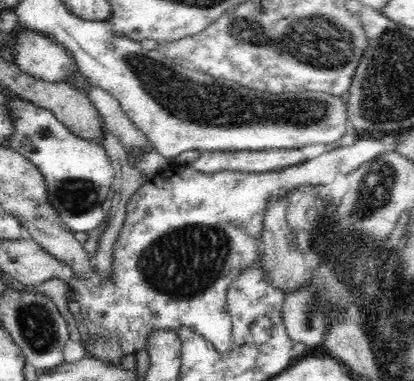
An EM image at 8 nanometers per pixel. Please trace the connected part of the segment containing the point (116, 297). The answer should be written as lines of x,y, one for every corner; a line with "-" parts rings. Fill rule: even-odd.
387,134
385,137
380,137
376,140
357,140
351,146
339,148
336,150
329,150
323,152
320,156
312,158
303,164
296,164
295,166
281,169
278,171
269,171
266,173
253,172
233,172
223,170
223,172
213,172
213,174
203,174
198,170
192,168
192,165
172,165
168,166
163,172
151,177
143,186
140,186
129,199
126,204
126,222
119,232
119,238
113,244
113,276
111,280
103,280
98,276
98,272
91,272
87,278
73,278
68,282
68,309
76,320
76,326
80,332
80,337
86,348
87,357
93,357
101,361
116,362
128,354
134,354
138,350
146,346
146,340
149,333
157,329
173,329
177,330
181,327
187,327
201,335
208,340
215,350
223,352
227,355
227,350
233,348
231,343
232,334
232,320
227,308
227,288
229,284
249,266
253,266
253,262
257,260
259,252
262,250
263,244
260,236
263,232
264,217
266,216
267,204
269,200
277,198
277,196
284,196
287,190
293,190
297,186
315,186
315,184
329,184
338,176
345,176
353,172
360,164
366,163
368,160
383,154
383,152
397,152
397,143
395,143
395,136

